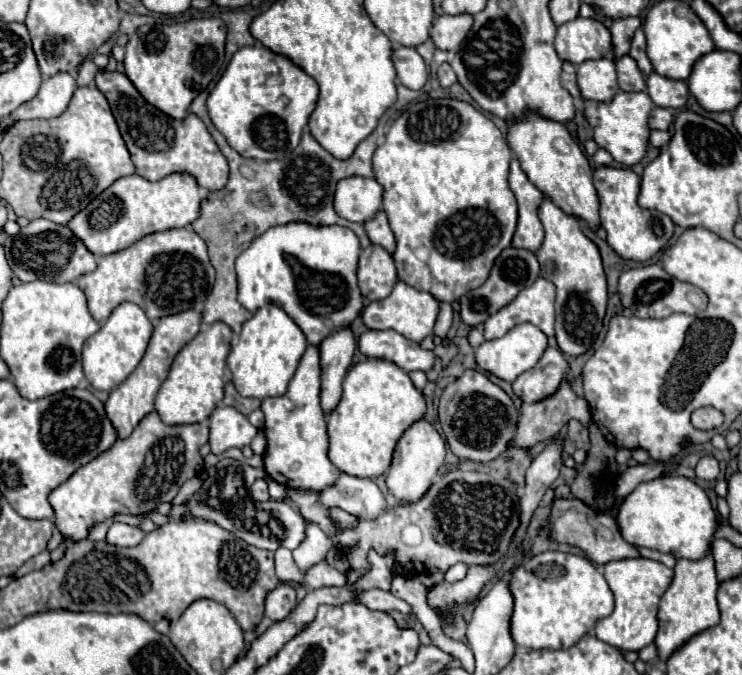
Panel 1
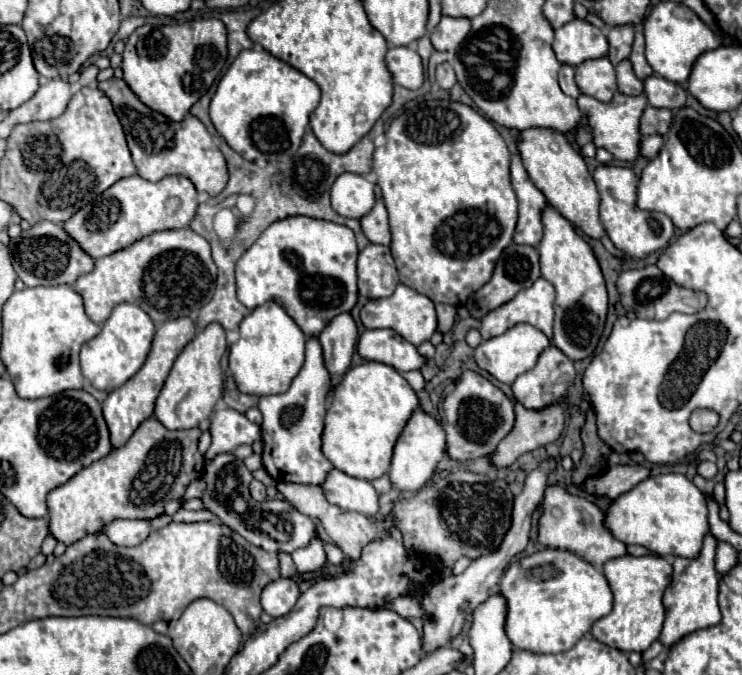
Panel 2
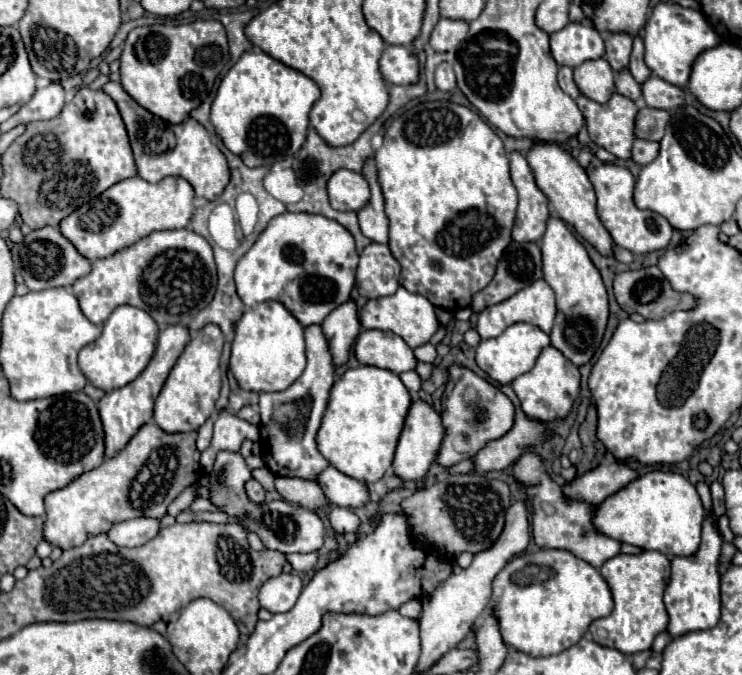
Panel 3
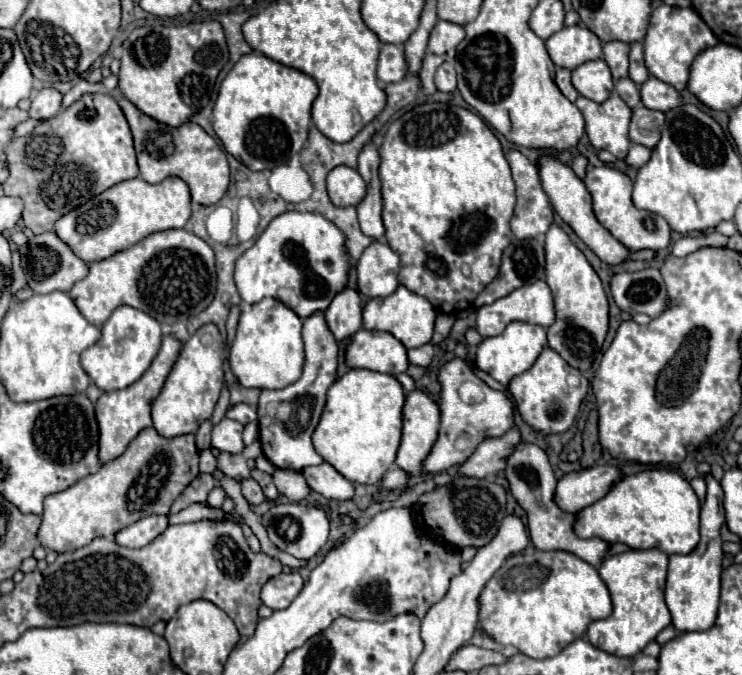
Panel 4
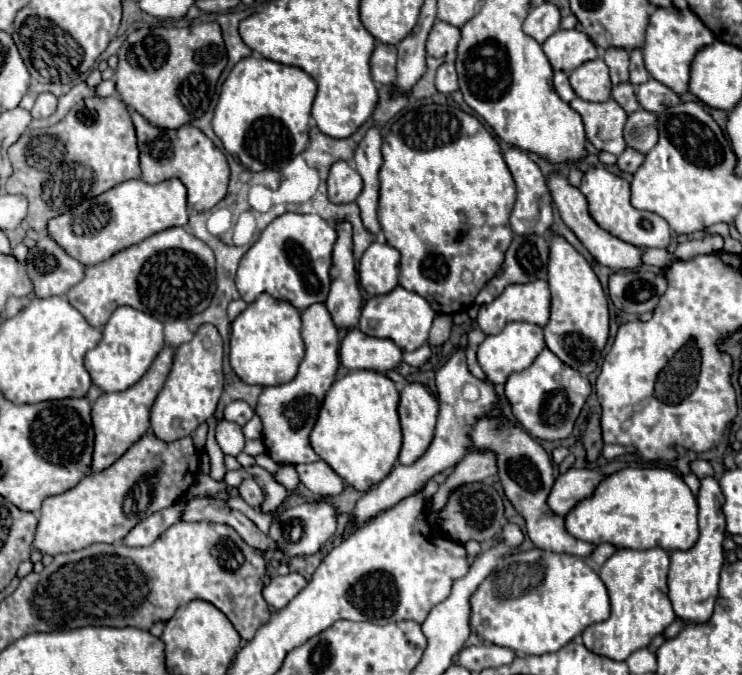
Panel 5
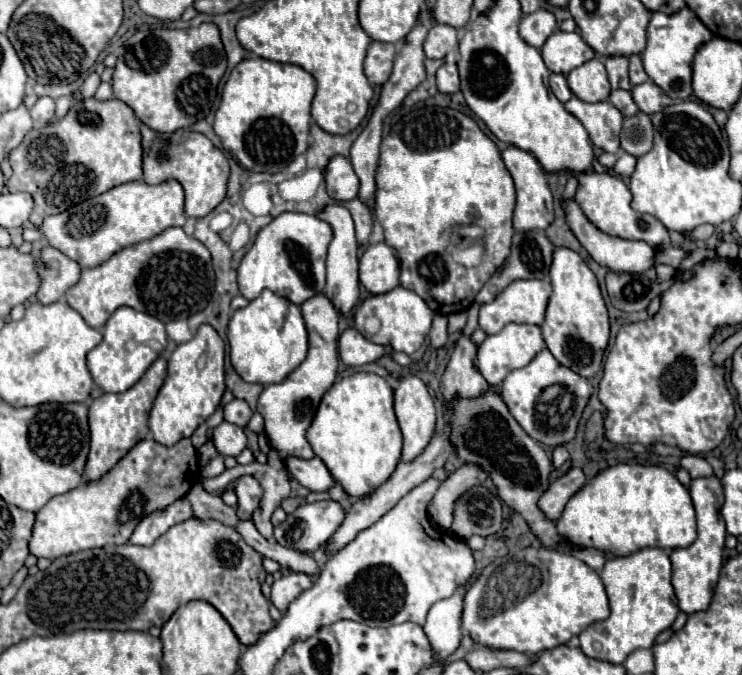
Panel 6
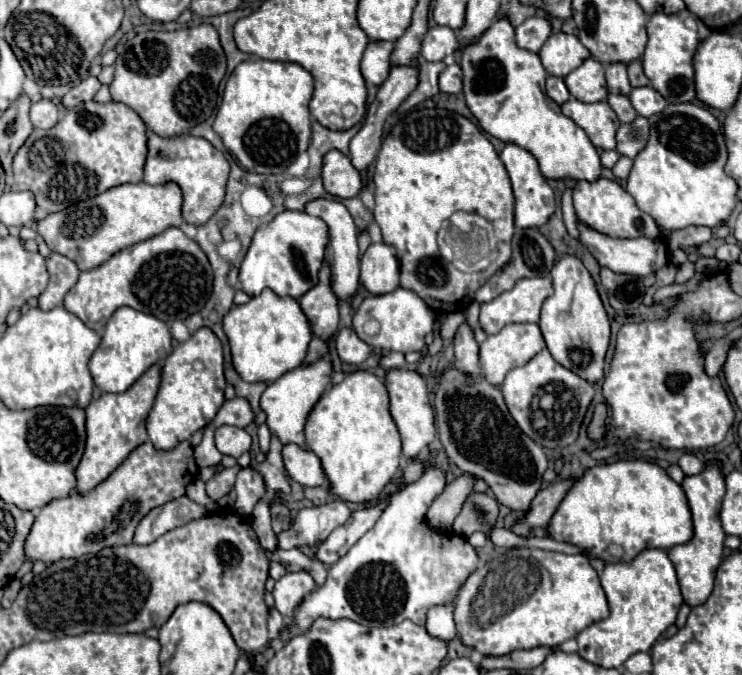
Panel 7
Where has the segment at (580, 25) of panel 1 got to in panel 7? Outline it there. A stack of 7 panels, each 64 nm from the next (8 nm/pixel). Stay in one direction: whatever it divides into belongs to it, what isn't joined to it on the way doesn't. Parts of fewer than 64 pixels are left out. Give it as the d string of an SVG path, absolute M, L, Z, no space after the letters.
M552 34L542 50L538 52L540 60L548 74L552 76L568 76L572 70L576 70L586 58L590 58L588 48L578 40L574 34Z

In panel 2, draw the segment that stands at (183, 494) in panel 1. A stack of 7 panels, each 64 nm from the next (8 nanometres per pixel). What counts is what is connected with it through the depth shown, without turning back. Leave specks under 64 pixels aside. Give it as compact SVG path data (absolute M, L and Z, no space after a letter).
M202 478L192 480L192 482L188 484L188 488L186 488L186 492L184 492L184 496L182 496L180 500L182 500L182 502L186 502L186 500L190 500L190 498L200 498L200 496L202 496L202 492L204 492L204 488L206 488L206 484L204 484L204 480L202 480Z

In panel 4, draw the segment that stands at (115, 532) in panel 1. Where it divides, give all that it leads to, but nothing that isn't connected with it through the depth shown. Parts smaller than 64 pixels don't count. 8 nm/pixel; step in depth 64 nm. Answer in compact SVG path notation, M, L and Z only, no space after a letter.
M148 516L118 530L114 542L126 548L142 548L160 536L168 526L168 516Z

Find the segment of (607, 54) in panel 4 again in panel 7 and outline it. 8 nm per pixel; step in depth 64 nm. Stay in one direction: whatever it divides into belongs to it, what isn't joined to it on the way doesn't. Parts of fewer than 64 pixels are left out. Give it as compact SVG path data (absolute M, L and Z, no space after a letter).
M624 62L606 64L604 70L606 70L606 80L608 80L608 92L630 94L632 86L628 82L628 74L626 74L626 64Z

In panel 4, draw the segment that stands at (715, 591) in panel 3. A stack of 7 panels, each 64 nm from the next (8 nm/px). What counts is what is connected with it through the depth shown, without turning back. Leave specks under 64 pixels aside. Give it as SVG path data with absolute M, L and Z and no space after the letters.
M706 476L708 494L706 502L702 504L700 516L700 544L686 556L672 554L668 566L668 580L666 584L666 606L672 614L672 626L678 632L692 632L692 630L708 630L718 616L718 602L720 602L720 572L722 572L722 538L720 526L724 524L724 508L722 508L722 486L714 476Z

